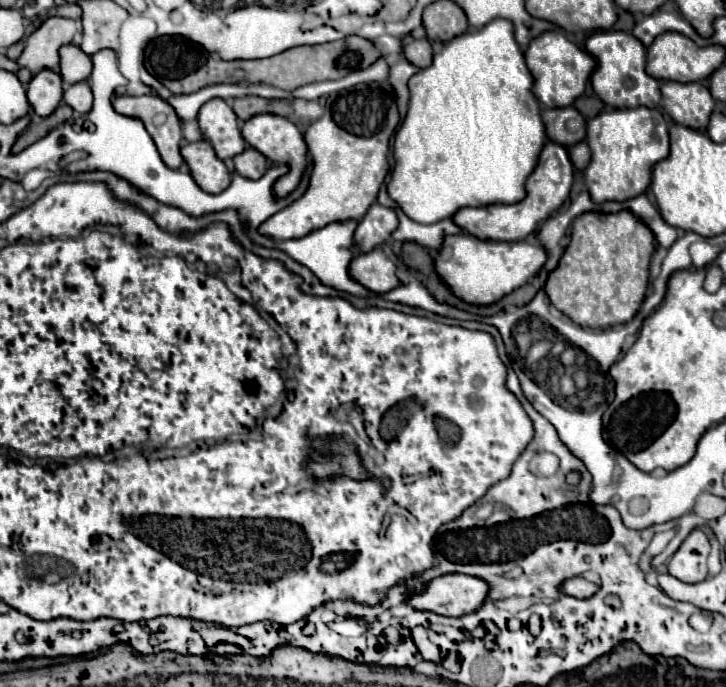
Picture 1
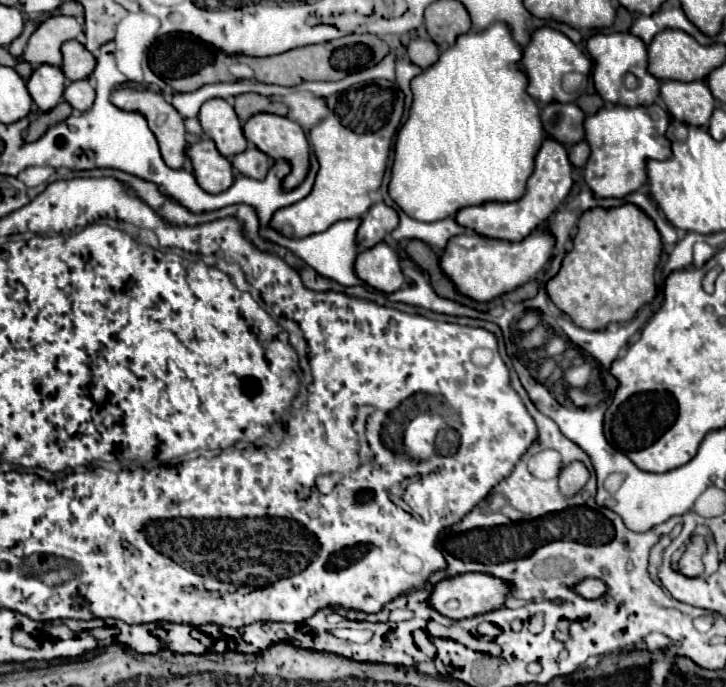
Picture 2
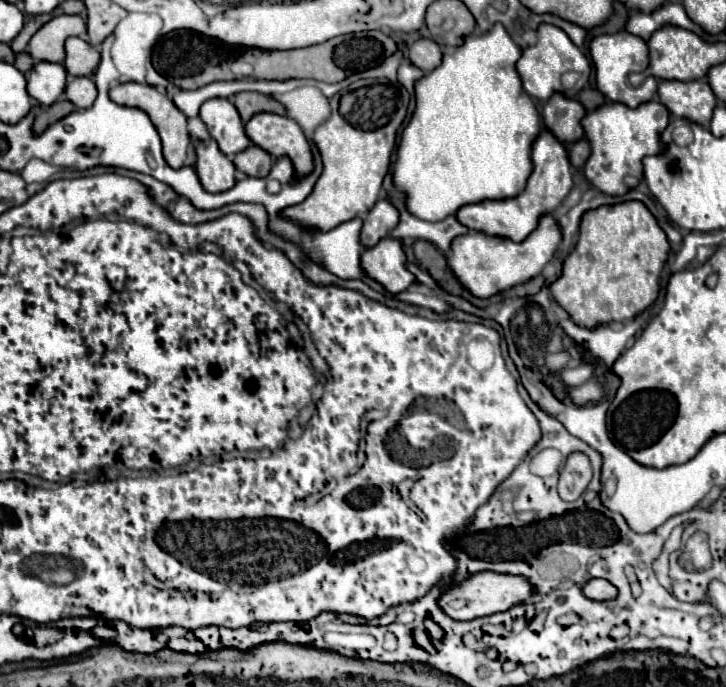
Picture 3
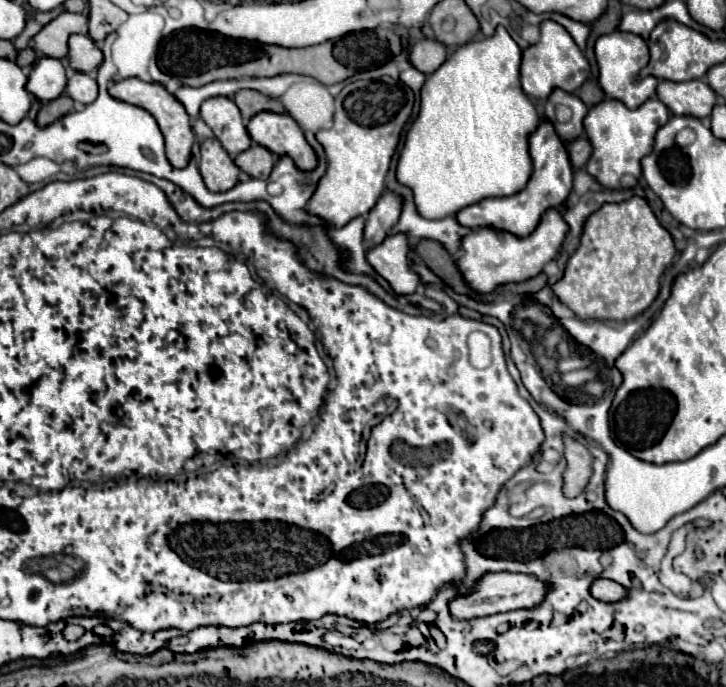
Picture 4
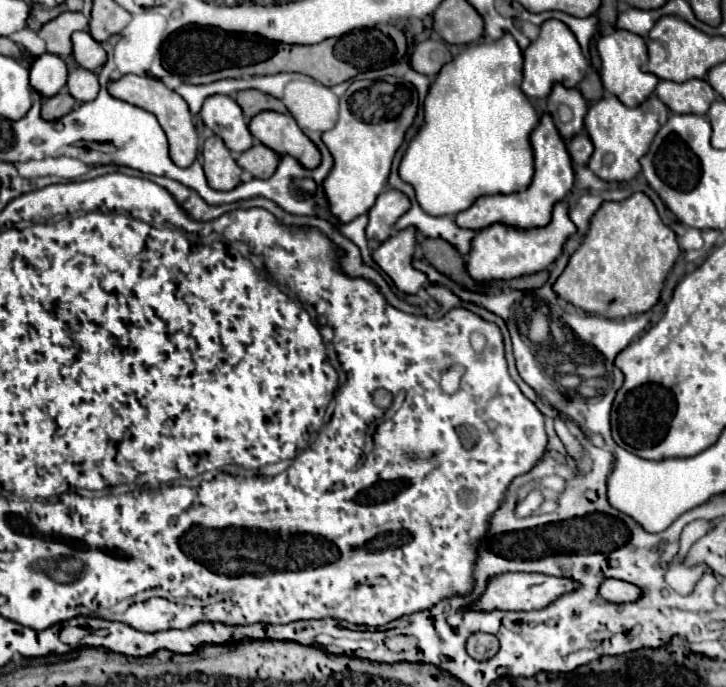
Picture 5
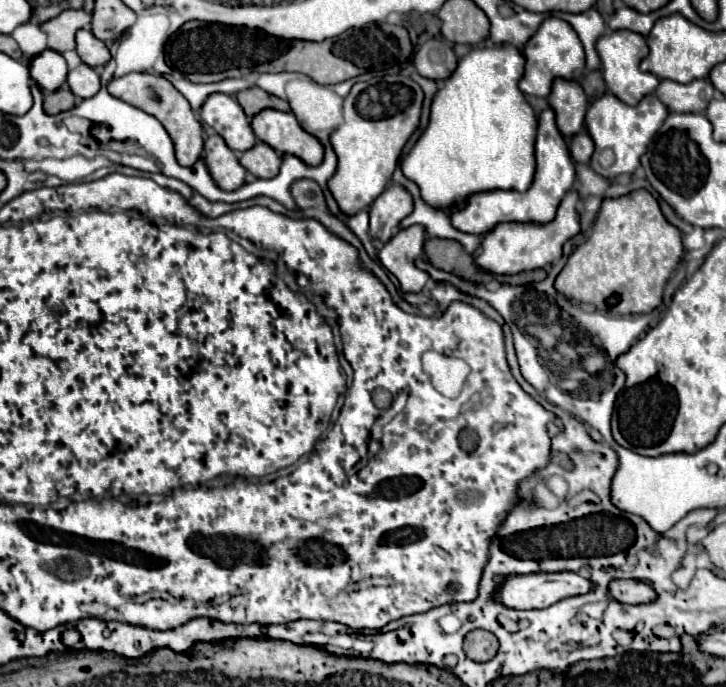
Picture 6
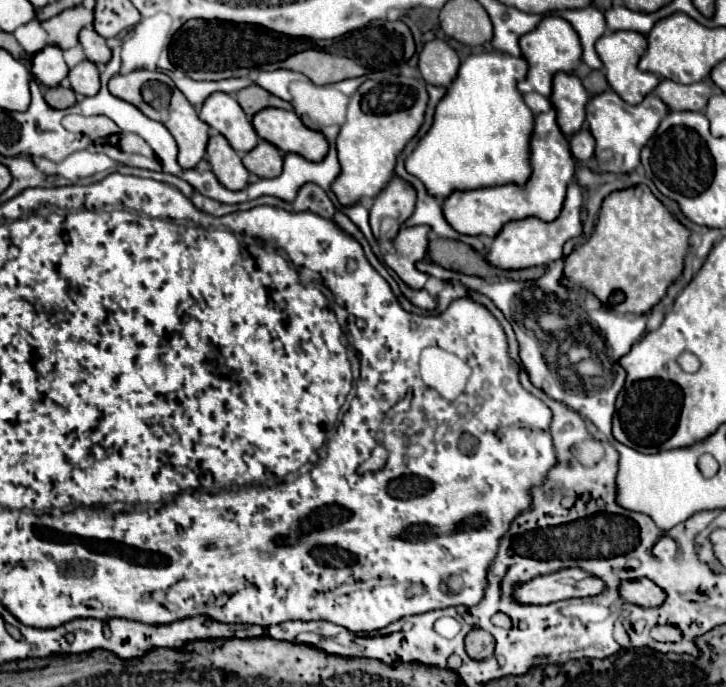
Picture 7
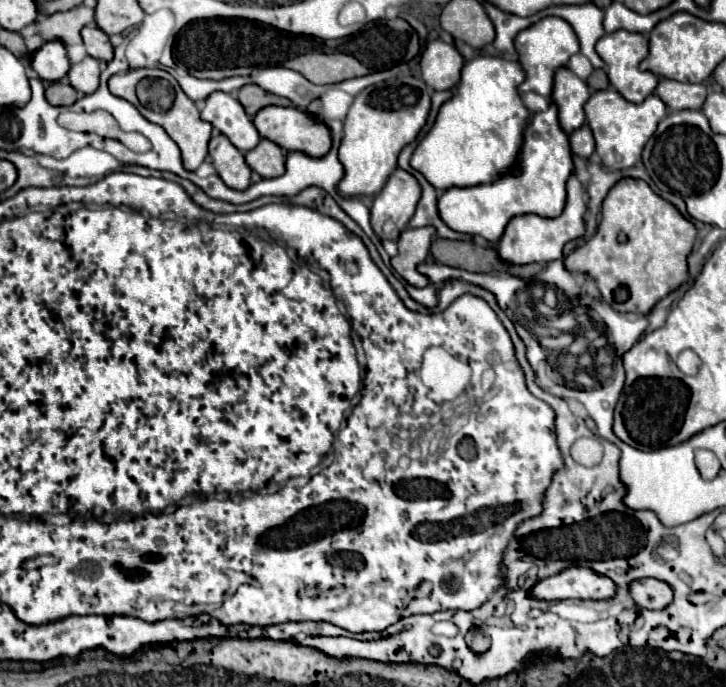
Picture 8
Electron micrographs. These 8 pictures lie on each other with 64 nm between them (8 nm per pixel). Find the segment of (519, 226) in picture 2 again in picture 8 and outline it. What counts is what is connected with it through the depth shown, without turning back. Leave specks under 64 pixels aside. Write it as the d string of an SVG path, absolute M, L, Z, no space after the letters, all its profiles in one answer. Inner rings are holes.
M550 104L546 112L532 116L532 124L524 132L524 144L520 154L520 172L498 178L492 184L480 184L474 188L450 188L438 200L440 218L456 232L482 236L490 242L498 242L506 224L514 216L538 214L544 218L556 218L566 204L566 180L574 170L568 136L558 124L556 104Z

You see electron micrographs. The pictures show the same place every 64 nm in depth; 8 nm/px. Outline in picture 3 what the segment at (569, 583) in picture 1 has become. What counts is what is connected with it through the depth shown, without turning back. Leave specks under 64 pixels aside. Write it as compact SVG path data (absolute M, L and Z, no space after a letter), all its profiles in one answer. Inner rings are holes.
M588 580L582 588L584 596L590 600L612 600L616 596L616 588L608 580Z

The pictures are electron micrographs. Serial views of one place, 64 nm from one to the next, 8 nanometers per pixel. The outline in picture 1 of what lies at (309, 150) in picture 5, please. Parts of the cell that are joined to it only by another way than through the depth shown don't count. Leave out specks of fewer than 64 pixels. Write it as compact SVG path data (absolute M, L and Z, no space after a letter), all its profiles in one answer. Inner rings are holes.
M260 114L260 116L252 116L250 120L244 122L242 126L242 138L252 146L256 148L258 152L262 152L268 160L272 162L282 162L282 164L288 164L288 174L284 174L282 178L276 180L276 184L272 186L272 194L276 198L286 198L288 194L292 194L302 178L302 172L304 172L304 166L306 166L306 142L300 134L300 130L286 118L282 116L276 116L276 114Z

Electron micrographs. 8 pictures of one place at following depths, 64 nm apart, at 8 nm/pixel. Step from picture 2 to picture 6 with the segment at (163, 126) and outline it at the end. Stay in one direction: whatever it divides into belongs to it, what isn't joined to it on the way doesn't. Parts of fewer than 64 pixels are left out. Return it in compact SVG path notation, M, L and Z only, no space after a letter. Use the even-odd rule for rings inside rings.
M132 72L122 78L114 78L108 84L108 92L160 120L160 124L166 128L166 132L170 134L170 138L174 142L174 152L176 152L176 160L180 166L192 166L200 158L202 146L204 146L202 124L196 120L188 100L164 76L154 76L154 74L146 74L146 72Z

